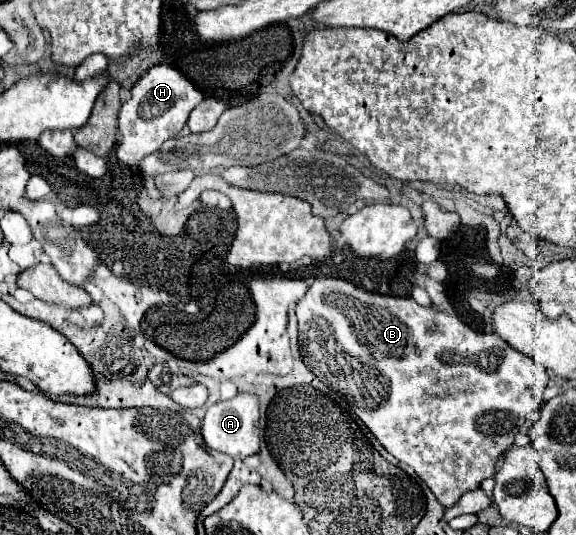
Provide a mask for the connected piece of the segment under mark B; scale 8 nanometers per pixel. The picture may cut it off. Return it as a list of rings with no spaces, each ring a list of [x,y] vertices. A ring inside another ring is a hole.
[[[318,278],[308,288],[306,296],[296,306],[298,316],[298,346],[304,364],[308,370],[320,378],[326,386],[334,388],[338,394],[342,394],[352,408],[352,412],[368,426],[368,430],[378,438],[378,442],[400,462],[414,468],[414,472],[428,484],[428,488],[436,494],[442,506],[452,506],[464,492],[474,490],[480,486],[484,478],[490,478],[496,472],[496,464],[500,456],[514,444],[514,436],[520,432],[522,424],[526,422],[526,416],[542,406],[542,392],[548,384],[546,368],[534,362],[532,358],[520,354],[512,346],[508,346],[498,334],[480,334],[472,330],[468,324],[464,324],[456,314],[446,314],[436,308],[420,306],[412,296],[386,296],[386,294],[374,294],[362,288],[356,288],[354,284],[338,278]]]

